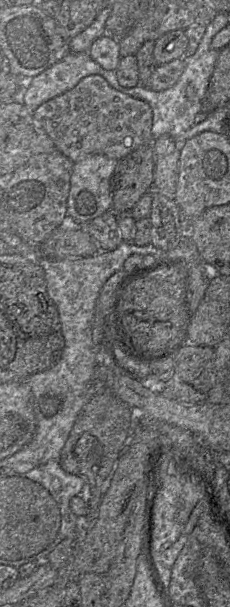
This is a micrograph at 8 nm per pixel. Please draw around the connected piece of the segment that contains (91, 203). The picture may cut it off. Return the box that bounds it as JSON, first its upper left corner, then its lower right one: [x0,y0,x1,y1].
[67,154,118,223]

